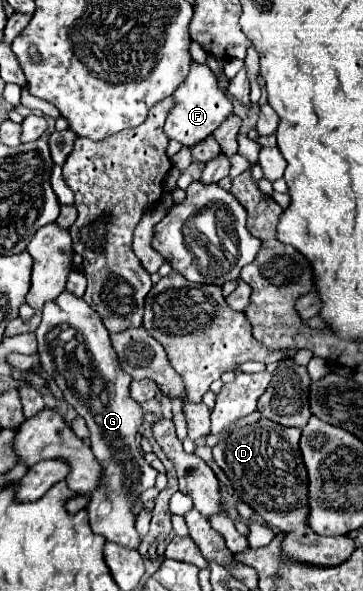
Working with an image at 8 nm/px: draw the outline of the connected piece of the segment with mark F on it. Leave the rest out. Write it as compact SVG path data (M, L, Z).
M192 62L188 78L174 92L174 100L176 100L176 106L168 114L164 132L170 140L178 140L182 146L188 146L188 148L192 148L198 142L212 136L214 130L232 114L232 102L218 88L216 78L206 64L194 64Z

